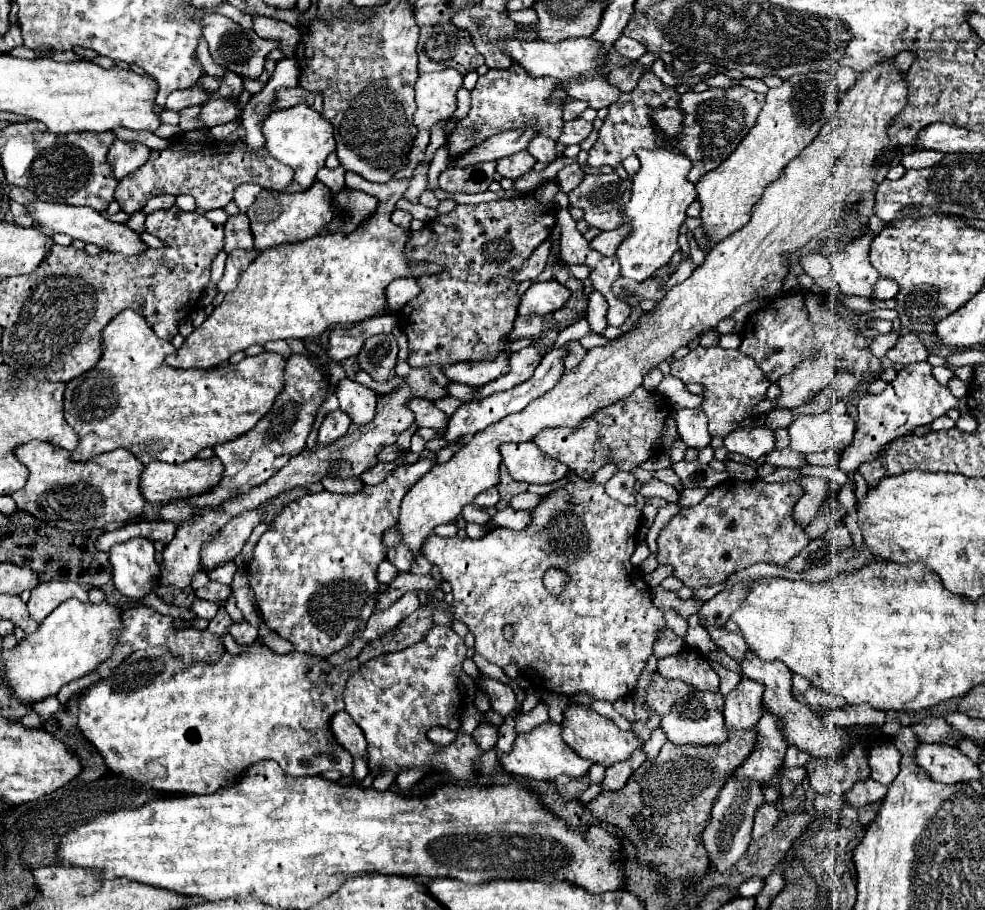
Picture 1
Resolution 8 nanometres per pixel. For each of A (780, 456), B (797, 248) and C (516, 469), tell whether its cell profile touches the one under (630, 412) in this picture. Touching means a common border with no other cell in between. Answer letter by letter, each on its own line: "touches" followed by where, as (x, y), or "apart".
A: apart
B: touches (587, 417)
C: touches (549, 457)

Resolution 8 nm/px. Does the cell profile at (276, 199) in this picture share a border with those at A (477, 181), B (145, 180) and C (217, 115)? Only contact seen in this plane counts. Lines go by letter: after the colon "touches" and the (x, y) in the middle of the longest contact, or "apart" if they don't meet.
A: apart
B: touches (272, 189)
C: apart

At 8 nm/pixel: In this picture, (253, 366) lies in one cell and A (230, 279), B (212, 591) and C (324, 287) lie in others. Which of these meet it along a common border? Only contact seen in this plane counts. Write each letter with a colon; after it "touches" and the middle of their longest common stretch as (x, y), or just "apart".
A: apart
B: apart
C: touches (185, 368)

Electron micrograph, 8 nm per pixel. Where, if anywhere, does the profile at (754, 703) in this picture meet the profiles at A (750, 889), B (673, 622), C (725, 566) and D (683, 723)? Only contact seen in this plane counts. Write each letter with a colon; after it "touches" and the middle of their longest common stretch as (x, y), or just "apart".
A: apart
B: apart
C: apart
D: touches (724, 716)

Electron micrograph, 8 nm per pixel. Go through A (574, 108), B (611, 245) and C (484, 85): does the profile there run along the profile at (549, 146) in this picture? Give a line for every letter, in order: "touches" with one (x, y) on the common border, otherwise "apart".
A: apart
B: apart
C: touches (546, 136)

